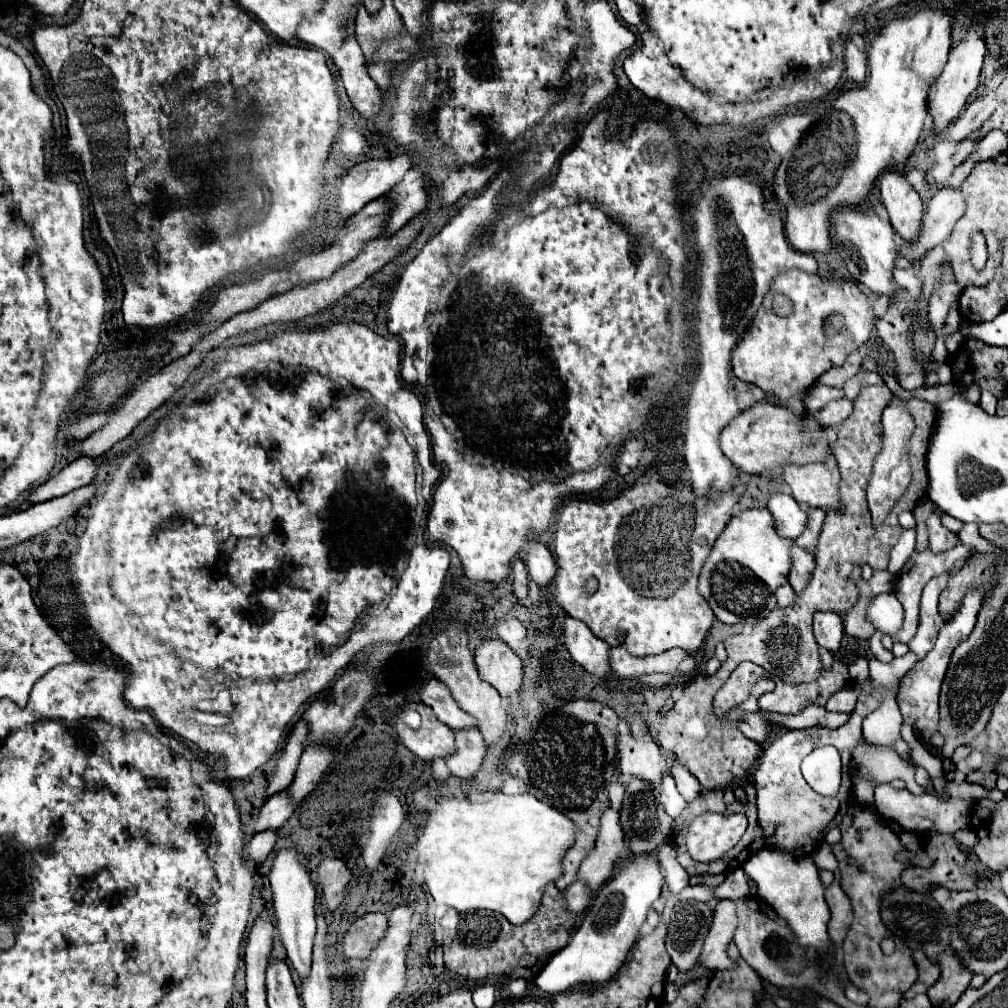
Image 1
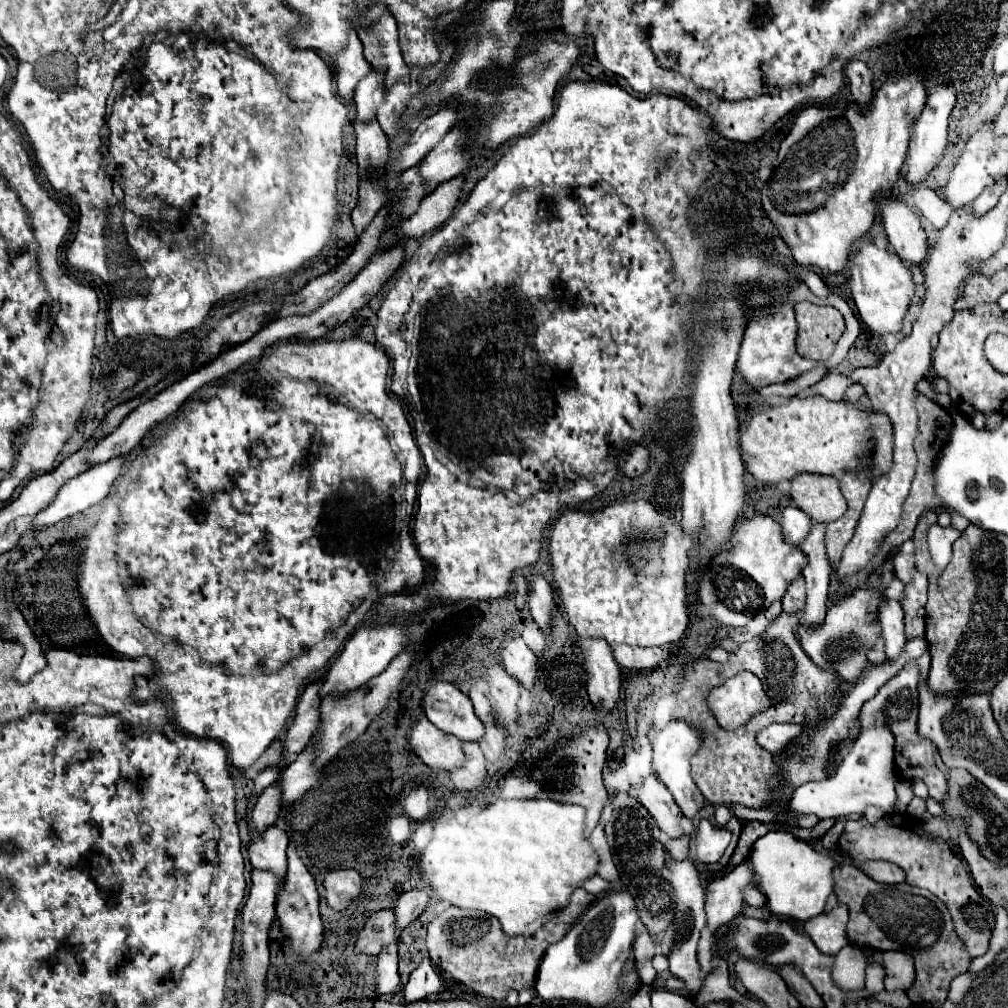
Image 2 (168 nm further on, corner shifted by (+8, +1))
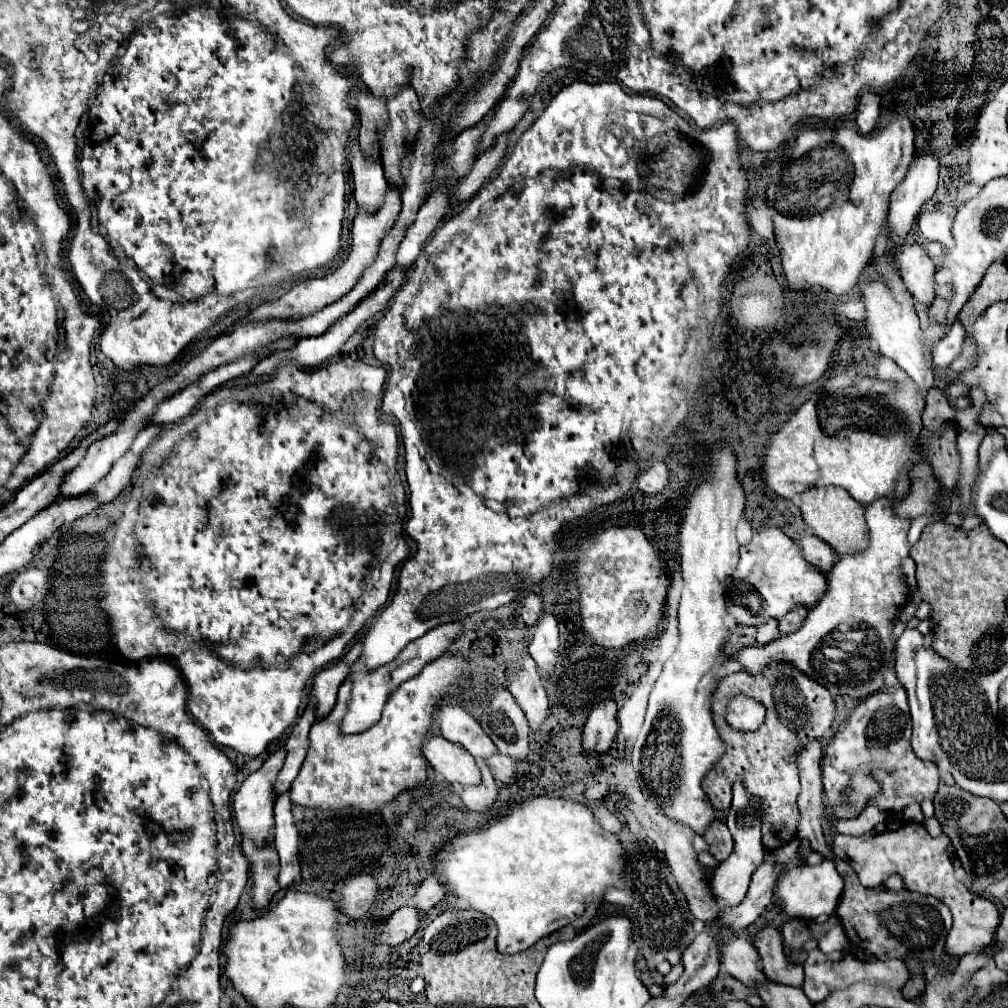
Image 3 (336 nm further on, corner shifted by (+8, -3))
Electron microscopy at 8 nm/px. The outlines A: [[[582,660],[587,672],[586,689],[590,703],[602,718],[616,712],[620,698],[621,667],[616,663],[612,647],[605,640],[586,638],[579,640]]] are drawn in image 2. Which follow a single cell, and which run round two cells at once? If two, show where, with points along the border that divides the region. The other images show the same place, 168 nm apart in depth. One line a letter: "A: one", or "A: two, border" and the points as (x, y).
A: one

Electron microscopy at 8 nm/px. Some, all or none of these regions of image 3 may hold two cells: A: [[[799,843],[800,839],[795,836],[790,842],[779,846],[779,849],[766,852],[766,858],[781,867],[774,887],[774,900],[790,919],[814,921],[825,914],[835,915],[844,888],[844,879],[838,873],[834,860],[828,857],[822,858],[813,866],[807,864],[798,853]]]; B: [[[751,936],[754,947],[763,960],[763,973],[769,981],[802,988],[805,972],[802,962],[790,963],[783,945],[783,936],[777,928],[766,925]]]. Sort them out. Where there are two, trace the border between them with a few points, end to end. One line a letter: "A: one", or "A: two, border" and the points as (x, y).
A: one
B: one

